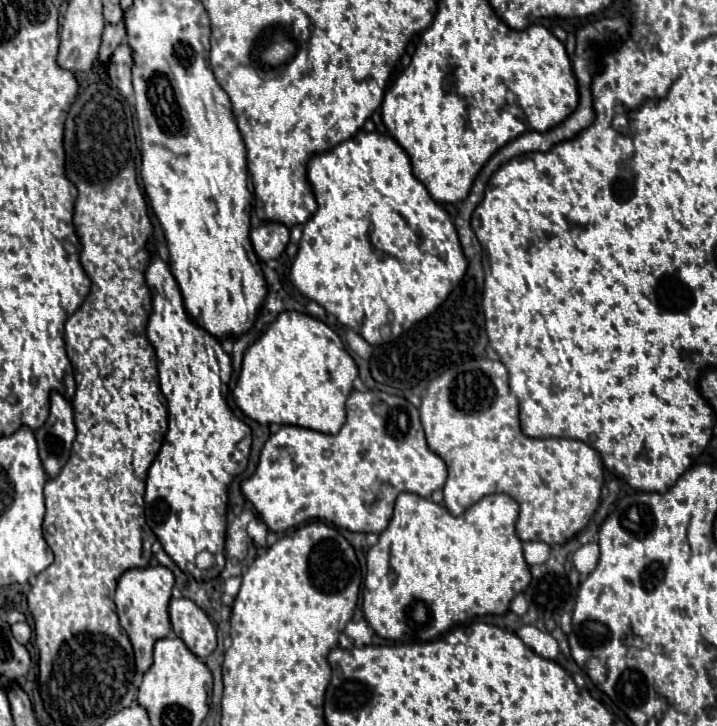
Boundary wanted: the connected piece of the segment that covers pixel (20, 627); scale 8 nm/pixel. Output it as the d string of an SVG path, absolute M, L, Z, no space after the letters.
M19 622L19 624L13 624L11 630L13 630L13 636L17 638L19 644L27 644L31 640L31 628L29 628L29 624Z

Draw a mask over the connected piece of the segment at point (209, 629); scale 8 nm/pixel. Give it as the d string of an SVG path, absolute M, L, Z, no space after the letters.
M173 598L169 604L169 616L173 632L187 644L187 648L195 656L207 658L217 648L215 626L193 600Z

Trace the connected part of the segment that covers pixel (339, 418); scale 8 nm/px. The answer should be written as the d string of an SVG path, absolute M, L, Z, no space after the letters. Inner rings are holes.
M291 310L281 312L277 320L267 328L267 332L253 346L247 348L243 356L243 370L233 390L233 396L241 412L263 426L291 424L311 428L323 434L337 434L345 422L345 400L353 390L355 378L357 366L347 354L341 338L321 320Z

